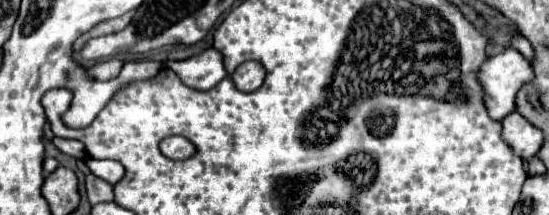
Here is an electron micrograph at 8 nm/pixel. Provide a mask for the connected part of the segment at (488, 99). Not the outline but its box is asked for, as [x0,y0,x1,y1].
[480,48,532,120]

